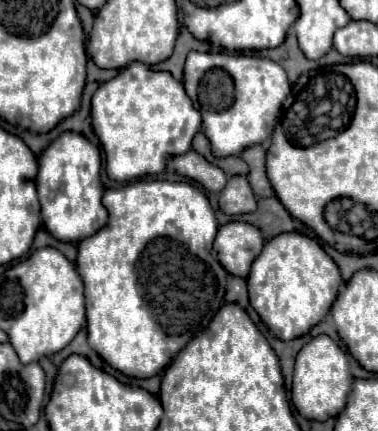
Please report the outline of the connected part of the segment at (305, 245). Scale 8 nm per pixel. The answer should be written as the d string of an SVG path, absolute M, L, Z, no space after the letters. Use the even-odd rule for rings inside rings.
M299 232L279 234L265 242L247 278L253 310L281 340L293 340L319 324L337 298L341 282L341 272L333 258L325 254L317 240Z

